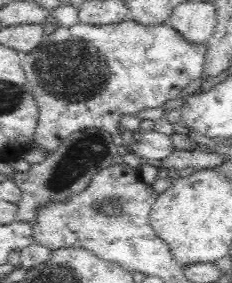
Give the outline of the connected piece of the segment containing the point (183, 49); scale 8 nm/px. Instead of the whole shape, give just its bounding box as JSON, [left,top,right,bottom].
[22,17,206,152]

